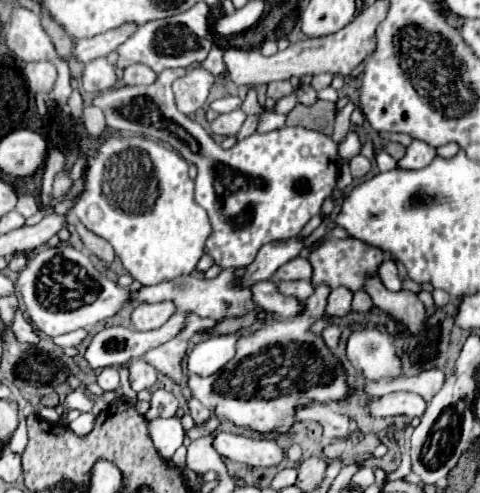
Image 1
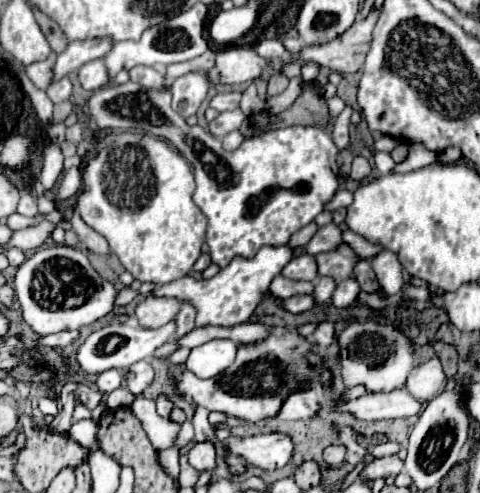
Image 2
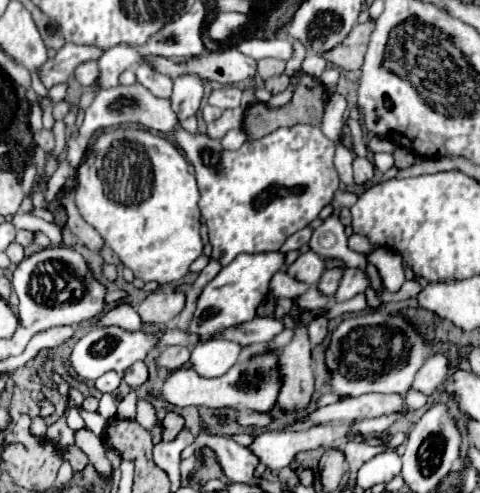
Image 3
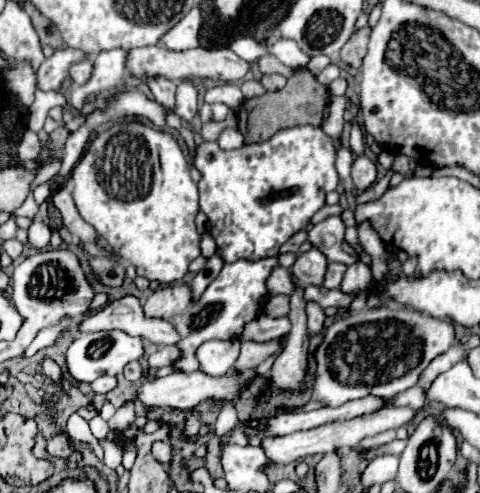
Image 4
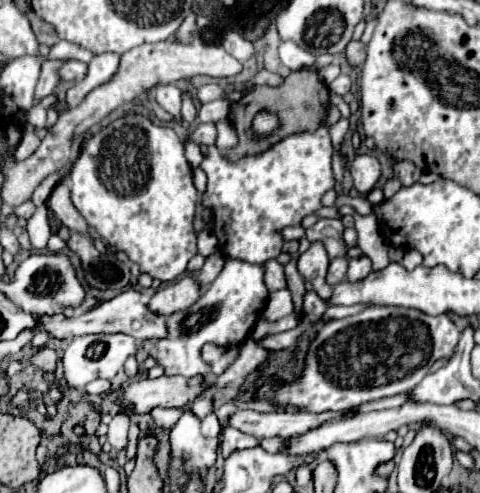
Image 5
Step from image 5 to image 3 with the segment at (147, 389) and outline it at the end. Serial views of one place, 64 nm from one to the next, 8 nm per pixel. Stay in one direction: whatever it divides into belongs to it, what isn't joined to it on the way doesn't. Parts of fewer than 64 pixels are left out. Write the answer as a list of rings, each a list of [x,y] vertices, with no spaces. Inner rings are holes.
[[[258,354],[254,358],[246,358],[236,362],[224,376],[220,378],[202,378],[192,368],[178,368],[172,372],[152,396],[162,398],[164,402],[184,408],[184,406],[208,406],[208,408],[236,408],[236,410],[254,410],[268,412],[278,398],[280,376],[276,368],[276,354]]]

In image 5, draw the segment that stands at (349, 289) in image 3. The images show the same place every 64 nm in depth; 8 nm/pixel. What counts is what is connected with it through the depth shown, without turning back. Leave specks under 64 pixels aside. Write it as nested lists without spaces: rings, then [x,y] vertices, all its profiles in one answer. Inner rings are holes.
[[[358,256],[358,258],[350,258],[350,268],[348,268],[348,280],[362,280],[364,276],[368,276],[368,272],[372,270],[372,260],[368,256]]]

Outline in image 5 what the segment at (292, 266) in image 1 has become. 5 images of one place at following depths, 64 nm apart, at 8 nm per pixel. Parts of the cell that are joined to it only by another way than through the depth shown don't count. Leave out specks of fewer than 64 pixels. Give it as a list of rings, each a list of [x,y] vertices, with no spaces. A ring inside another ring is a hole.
[[[312,242],[310,248],[298,256],[298,272],[308,280],[322,300],[332,296],[332,286],[326,282],[326,270],[330,264],[330,256],[322,242]]]

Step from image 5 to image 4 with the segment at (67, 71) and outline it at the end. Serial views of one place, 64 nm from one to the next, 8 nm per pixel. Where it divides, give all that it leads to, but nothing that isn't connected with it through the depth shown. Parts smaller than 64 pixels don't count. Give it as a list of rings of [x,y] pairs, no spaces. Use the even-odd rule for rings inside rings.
[[[82,60],[82,62],[76,62],[74,66],[70,66],[70,80],[74,84],[84,84],[84,80],[88,80],[88,76],[92,74],[92,62],[90,60]]]

